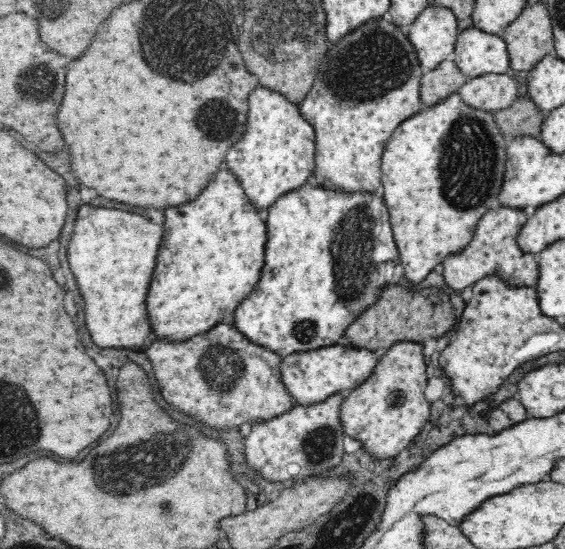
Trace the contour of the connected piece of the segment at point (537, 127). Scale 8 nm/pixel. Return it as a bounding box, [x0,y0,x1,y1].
[493,92,546,137]

